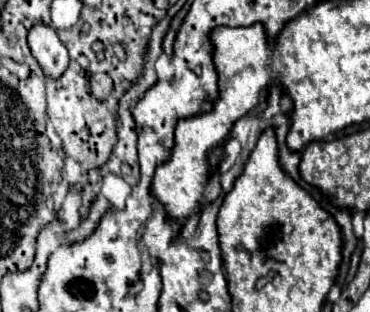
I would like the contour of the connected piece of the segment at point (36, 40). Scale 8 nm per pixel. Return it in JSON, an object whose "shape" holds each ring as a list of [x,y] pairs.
{"shape":[[[38,24],[28,34],[28,44],[48,78],[60,78],[68,68],[68,52],[54,28]]]}

